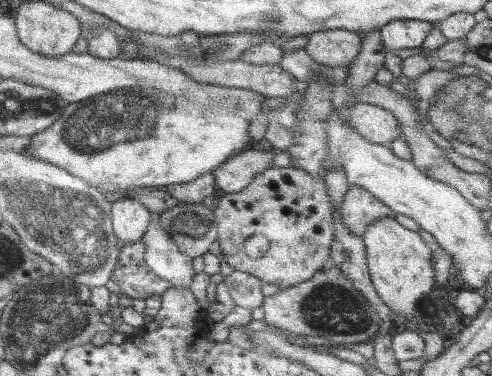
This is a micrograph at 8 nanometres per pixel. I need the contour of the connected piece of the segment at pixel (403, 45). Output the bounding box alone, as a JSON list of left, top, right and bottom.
[378,19,437,50]

